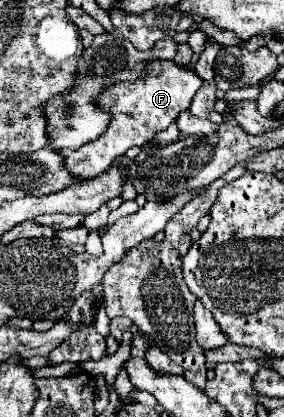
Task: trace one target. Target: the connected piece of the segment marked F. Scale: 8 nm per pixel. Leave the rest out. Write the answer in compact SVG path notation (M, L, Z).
M154 60L146 64L144 78L138 78L136 82L118 82L104 88L96 98L96 106L110 114L108 128L94 142L88 142L76 150L56 150L64 158L64 168L76 180L92 180L104 174L118 156L126 154L128 148L144 146L158 132L166 130L182 110L188 110L200 86L202 80L196 72L176 66L172 60Z

